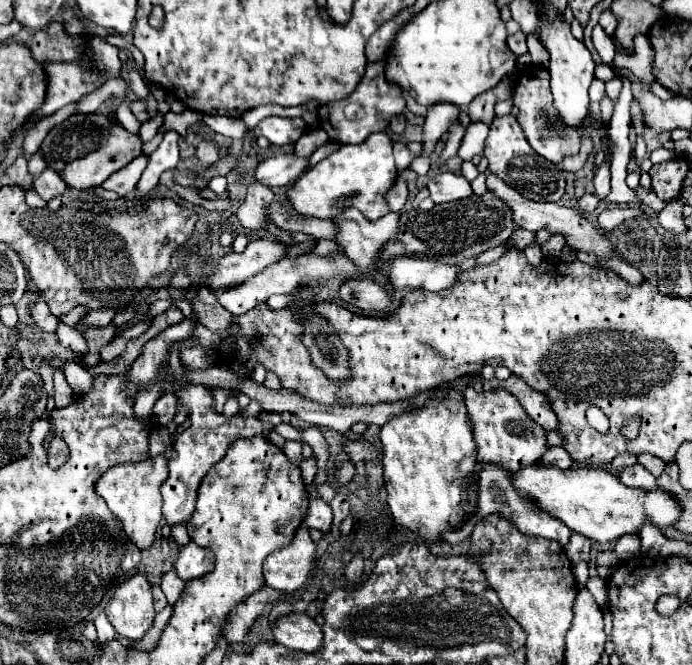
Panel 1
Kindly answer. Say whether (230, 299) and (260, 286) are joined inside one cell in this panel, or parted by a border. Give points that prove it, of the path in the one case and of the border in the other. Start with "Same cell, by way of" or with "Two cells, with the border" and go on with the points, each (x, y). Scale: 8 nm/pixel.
Same cell, by way of (246, 295)

